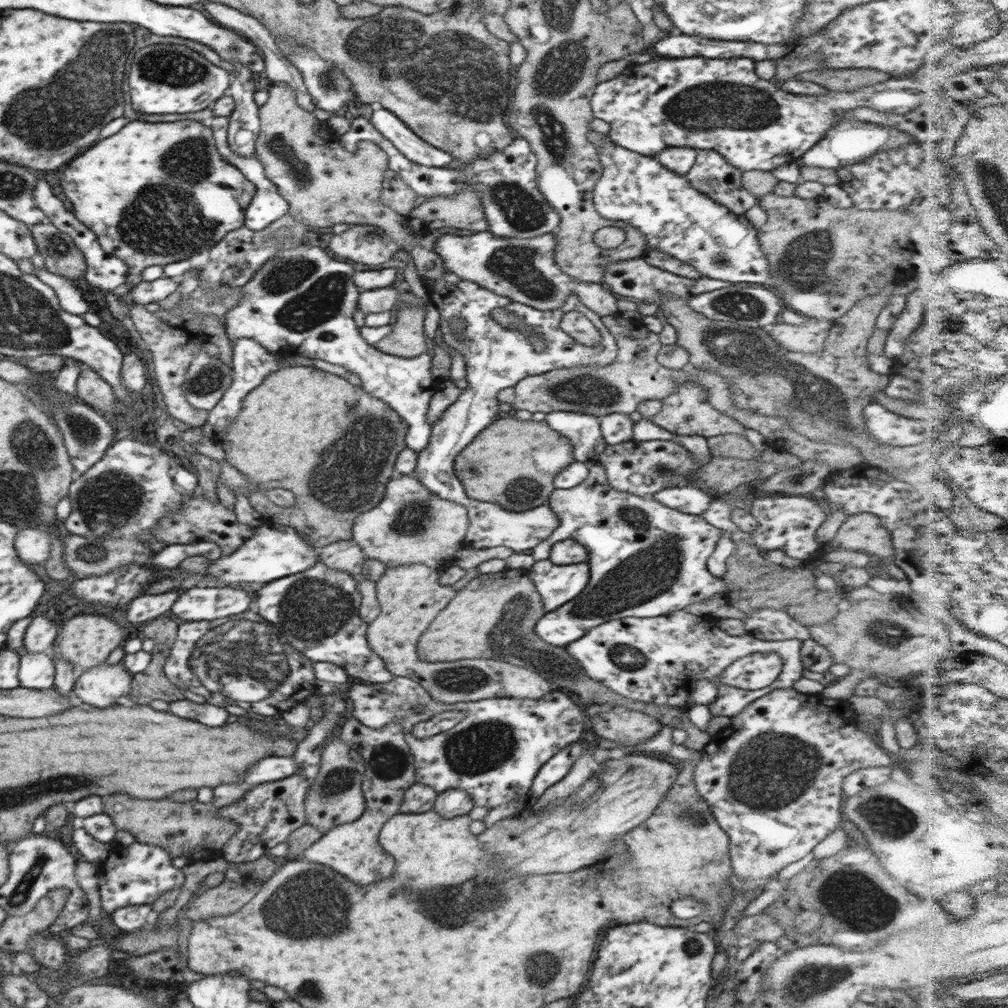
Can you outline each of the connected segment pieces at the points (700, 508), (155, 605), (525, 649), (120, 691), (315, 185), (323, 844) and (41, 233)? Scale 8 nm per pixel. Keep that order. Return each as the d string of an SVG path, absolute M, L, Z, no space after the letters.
M690 486L662 488L650 497L667 508L692 515L700 515L714 500L704 490Z
M173 589L161 594L136 596L125 606L127 622L141 626L145 622L153 620L163 614L165 610L170 610L173 601L178 597L179 593L180 591Z
M506 568L497 573L475 574L463 588L456 591L455 596L439 610L419 635L416 642L418 658L425 662L485 657L512 663L518 667L531 666L531 670L539 670L539 674L547 674L547 678L551 678L551 686L555 686L555 691L567 690L567 694L571 694L571 699L577 703L602 703L602 706L610 706L613 709L630 709L645 713L673 729L677 716L681 716L679 729L683 730L681 726L687 722L692 724L687 711L679 706L632 701L611 692L600 682L589 680L581 672L576 661L571 660L571 654L563 650L563 646L547 644L535 636L533 626L545 612L540 594L527 576L525 569Z
M102 662L89 670L77 673L72 693L85 704L95 708L107 708L111 704L125 702L132 673L120 663Z
M270 84L267 85L268 97L265 102L258 106L258 119L260 122L259 134L256 138L255 144L255 153L256 159L262 164L263 174L267 180L270 180L276 188L276 191L287 201L288 204L288 213L290 214L293 220L301 222L304 225L316 226L317 228L325 228L326 226L333 226L333 224L364 224L364 225L373 225L383 230L386 235L389 235L395 242L400 244L400 248L411 256L412 264L416 270L416 274L425 280L441 280L443 278L442 274L444 271L444 266L442 263L442 258L433 250L429 251L424 249L422 246L417 246L414 243L414 238L417 237L417 234L413 233L410 229L407 228L405 224L405 218L401 217L388 206L385 206L380 201L380 192L382 189L382 178L384 172L388 169L388 160L386 154L373 142L367 142L367 140L361 140L357 142L355 152L347 152L341 145L339 141L331 140L331 135L327 134L327 128L325 124L321 124L321 121L317 120L311 112L305 111L303 108L300 108L297 103L295 103L295 93L293 90L284 84Z
M347 717L340 721L337 733L338 737L348 747L354 749L365 763L361 781L365 810L353 823L344 823L322 834L303 850L303 856L309 862L328 866L353 884L367 886L371 882L389 878L393 872L393 858L387 852L383 852L377 837L381 826L398 813L405 790L415 783L413 756L405 742L400 720L392 720L383 728L371 729L363 726L355 718Z
M49 222L34 224L29 229L47 272L63 276L69 282L83 279L86 267L83 255L68 234Z

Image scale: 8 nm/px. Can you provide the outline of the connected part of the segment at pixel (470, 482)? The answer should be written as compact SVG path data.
M500 415L491 426L481 430L469 446L465 446L454 458L455 476L465 488L465 494L473 500L495 502L505 510L523 512L547 502L547 494L554 489L553 478L574 461L570 440L555 430L547 427L547 423L531 420L517 421L507 415Z

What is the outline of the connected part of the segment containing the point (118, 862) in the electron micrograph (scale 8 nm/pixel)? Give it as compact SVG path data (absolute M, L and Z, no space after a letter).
M135 841L109 851L107 858L97 865L97 892L102 912L111 914L117 908L150 904L168 890L180 887L183 882L181 869L171 865L169 854L160 847Z

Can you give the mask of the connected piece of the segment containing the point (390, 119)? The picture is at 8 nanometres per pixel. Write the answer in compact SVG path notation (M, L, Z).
M374 106L368 121L372 127L386 138L407 160L416 165L445 167L452 156L439 150L411 132L392 112Z

